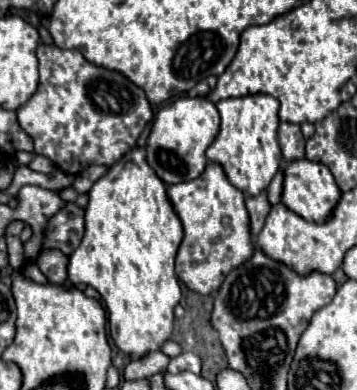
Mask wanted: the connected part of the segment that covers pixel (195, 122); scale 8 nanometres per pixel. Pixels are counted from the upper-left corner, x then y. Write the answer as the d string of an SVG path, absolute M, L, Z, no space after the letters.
M178 98L176 102L160 108L154 118L150 136L146 140L146 160L166 184L194 180L206 168L206 148L214 142L220 128L220 114L206 98Z

